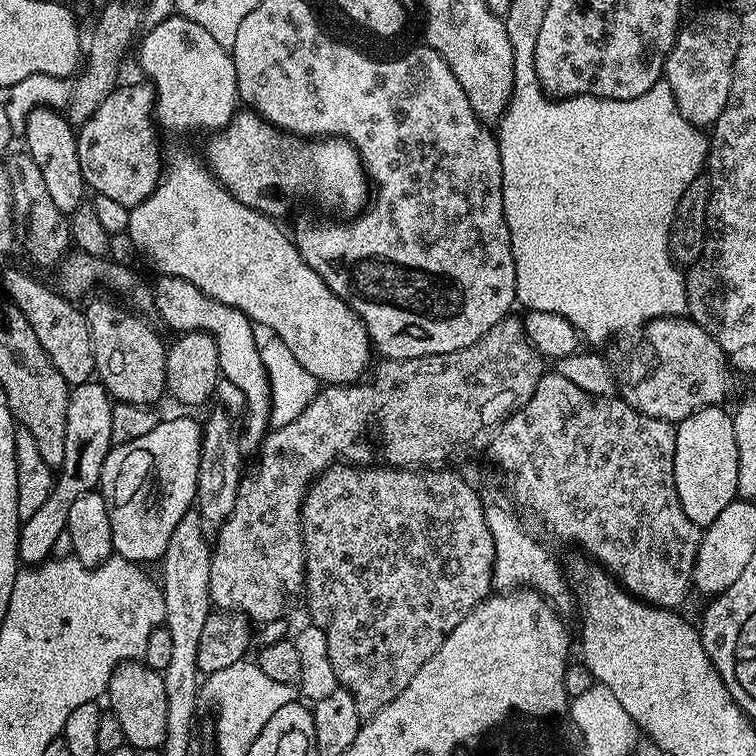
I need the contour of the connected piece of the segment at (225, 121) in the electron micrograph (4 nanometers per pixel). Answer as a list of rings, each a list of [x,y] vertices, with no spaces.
[[[179,14],[147,29],[144,35],[144,41],[143,38],[139,41],[140,68],[156,90],[155,123],[168,132],[207,133],[226,127],[238,111],[236,71],[231,51],[218,46],[198,22],[190,22]]]

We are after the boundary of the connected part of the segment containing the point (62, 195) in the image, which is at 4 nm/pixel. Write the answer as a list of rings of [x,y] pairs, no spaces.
[[[36,108],[24,123],[22,139],[25,140],[28,155],[34,158],[34,166],[42,170],[46,191],[59,212],[71,214],[85,203],[86,185],[82,178],[82,166],[78,166],[77,129],[69,124],[67,115],[54,108]]]

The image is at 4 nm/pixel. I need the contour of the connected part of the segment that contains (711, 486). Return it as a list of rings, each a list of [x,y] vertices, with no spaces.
[[[723,407],[703,408],[694,414],[690,414],[690,418],[679,421],[675,425],[676,445],[674,446],[674,486],[678,490],[678,502],[682,502],[682,510],[686,510],[686,518],[690,518],[690,522],[694,522],[697,526],[706,526],[710,522],[714,522],[714,518],[718,518],[718,514],[722,514],[722,510],[726,510],[726,506],[730,506],[730,502],[737,499],[736,491],[738,490],[738,442],[734,442],[734,426],[732,425],[732,417]]]

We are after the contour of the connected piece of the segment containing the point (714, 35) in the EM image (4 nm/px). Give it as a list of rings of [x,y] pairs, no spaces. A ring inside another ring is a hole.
[[[712,8],[709,12],[700,12],[692,21],[685,23],[681,27],[680,31],[676,34],[676,44],[670,50],[670,54],[666,58],[664,63],[664,75],[663,79],[670,86],[674,98],[676,99],[676,105],[678,110],[682,114],[682,118],[686,118],[689,122],[696,125],[697,128],[704,130],[709,126],[715,124],[716,120],[722,114],[722,110],[726,106],[726,98],[730,98],[730,82],[734,78],[734,58],[738,54],[738,34],[740,33],[740,16],[737,13],[732,13],[728,8]]]

